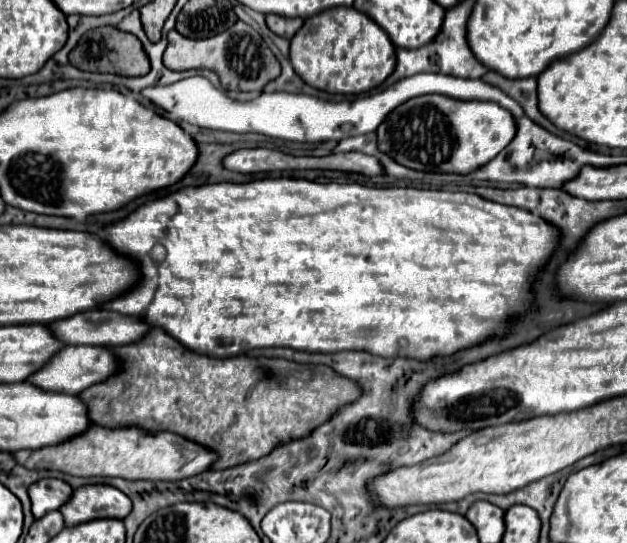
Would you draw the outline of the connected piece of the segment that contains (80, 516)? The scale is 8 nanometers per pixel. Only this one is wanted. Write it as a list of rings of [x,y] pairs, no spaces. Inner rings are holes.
[[[86,484],[76,488],[72,498],[60,508],[66,526],[76,526],[94,518],[126,518],[130,510],[130,498],[108,484]]]

